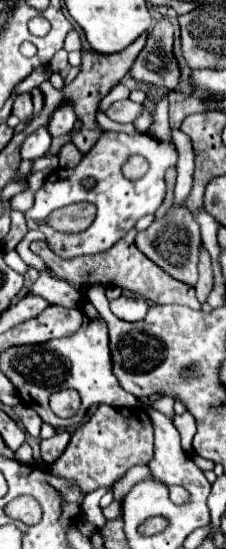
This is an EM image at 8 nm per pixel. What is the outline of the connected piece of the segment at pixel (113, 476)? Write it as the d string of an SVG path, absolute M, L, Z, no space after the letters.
M99 405L93 417L81 425L69 441L65 453L49 465L49 471L67 483L75 485L81 493L97 491L99 487L111 487L129 467L147 465L153 459L153 425L149 415L139 407L111 407Z

